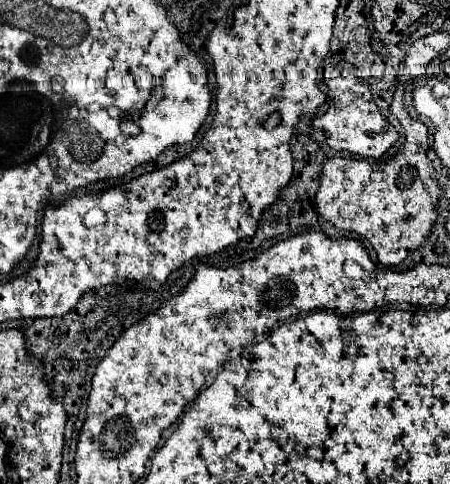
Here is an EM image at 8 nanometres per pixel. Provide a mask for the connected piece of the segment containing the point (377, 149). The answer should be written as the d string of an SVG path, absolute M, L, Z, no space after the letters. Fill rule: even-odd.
M346 61L340 63L342 75L338 75L336 79L324 81L332 92L332 103L328 103L328 109L322 115L312 117L312 139L322 143L322 145L330 145L334 149L342 149L342 151L350 151L354 155L360 155L364 159L380 159L396 141L398 141L398 131L382 117L382 113L378 111L374 99L372 99L372 91L370 85L354 75L352 65L348 65Z

